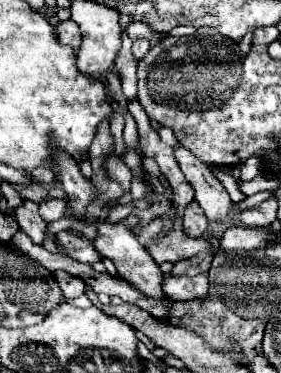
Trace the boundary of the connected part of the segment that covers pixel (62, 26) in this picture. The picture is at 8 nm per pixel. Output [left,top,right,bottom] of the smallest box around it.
[56,19,82,51]

